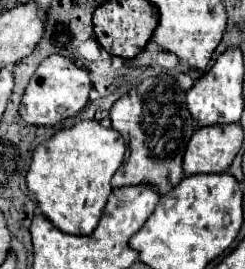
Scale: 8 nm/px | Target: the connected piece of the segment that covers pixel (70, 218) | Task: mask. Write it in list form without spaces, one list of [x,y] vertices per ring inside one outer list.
[[[78,121],[70,129],[60,129],[42,143],[32,157],[26,185],[36,193],[42,213],[64,233],[90,235],[102,217],[108,195],[112,193],[112,177],[124,161],[124,137],[104,127],[100,121]]]

